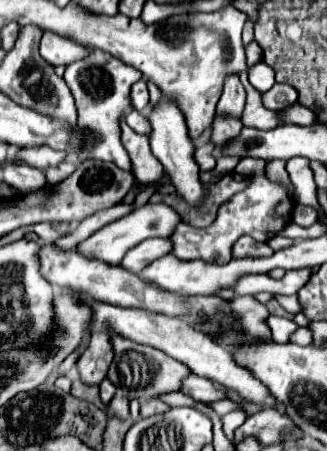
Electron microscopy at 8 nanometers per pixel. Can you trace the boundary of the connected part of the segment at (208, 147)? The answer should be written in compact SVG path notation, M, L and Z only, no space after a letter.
M207 141L203 147L199 145L195 149L195 161L199 163L201 171L211 171L215 167L215 155L211 155L213 149L215 149L215 145L211 141Z

